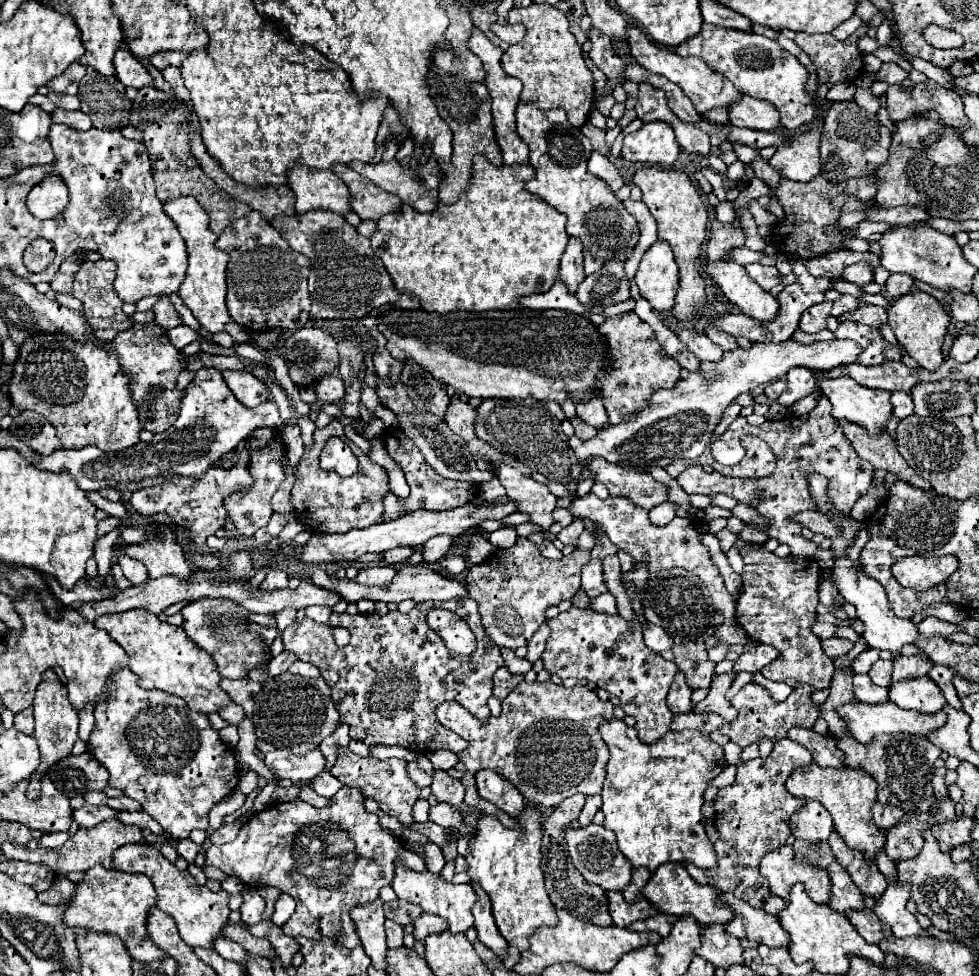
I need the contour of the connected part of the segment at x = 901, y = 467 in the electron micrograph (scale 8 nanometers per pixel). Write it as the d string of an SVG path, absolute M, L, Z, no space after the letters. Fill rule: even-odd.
M840 422L846 438L852 442L856 454L864 460L868 460L874 470L884 470L884 472L892 472L896 474L900 480L924 488L924 490L932 490L932 486L928 484L928 480L920 478L916 472L908 464L906 460L898 454L892 438L888 436L888 432L880 434L880 436L870 436L864 428L860 428L858 424L852 422Z

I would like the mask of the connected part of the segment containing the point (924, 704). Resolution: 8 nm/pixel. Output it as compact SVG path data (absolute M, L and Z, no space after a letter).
M922 676L916 680L892 682L890 700L904 710L916 710L924 714L940 712L946 706L946 700L940 688L928 676Z

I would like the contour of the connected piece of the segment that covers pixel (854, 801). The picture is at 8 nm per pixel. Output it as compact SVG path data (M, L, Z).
M812 764L804 770L796 770L786 780L786 790L804 800L818 800L832 816L836 832L846 840L846 844L862 852L866 862L876 862L876 854L884 848L884 834L876 824L872 824L872 802L876 802L876 780L862 770L834 770L834 768L820 768Z

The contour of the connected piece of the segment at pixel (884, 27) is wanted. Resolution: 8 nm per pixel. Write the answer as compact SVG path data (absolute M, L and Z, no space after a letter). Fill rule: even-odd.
M882 13L883 21L880 26L878 26L878 30L876 30L876 40L879 46L888 47L888 43L893 36L892 30L890 29L889 21L886 15Z

